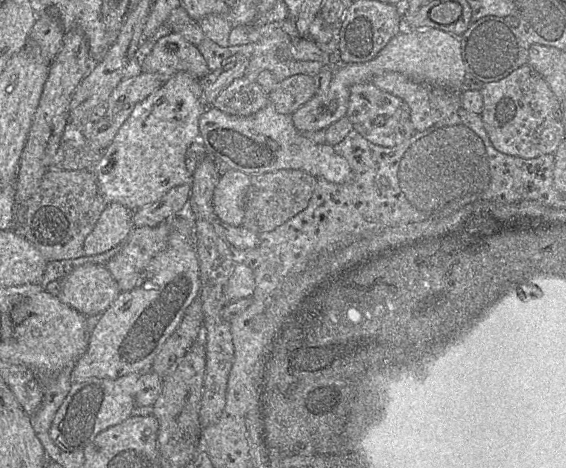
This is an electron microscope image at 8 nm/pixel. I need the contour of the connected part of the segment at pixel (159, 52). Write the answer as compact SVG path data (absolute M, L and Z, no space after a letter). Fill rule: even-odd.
M175 32L157 39L142 61L141 72L154 73L167 81L178 72L188 72L201 79L210 69L196 45Z

